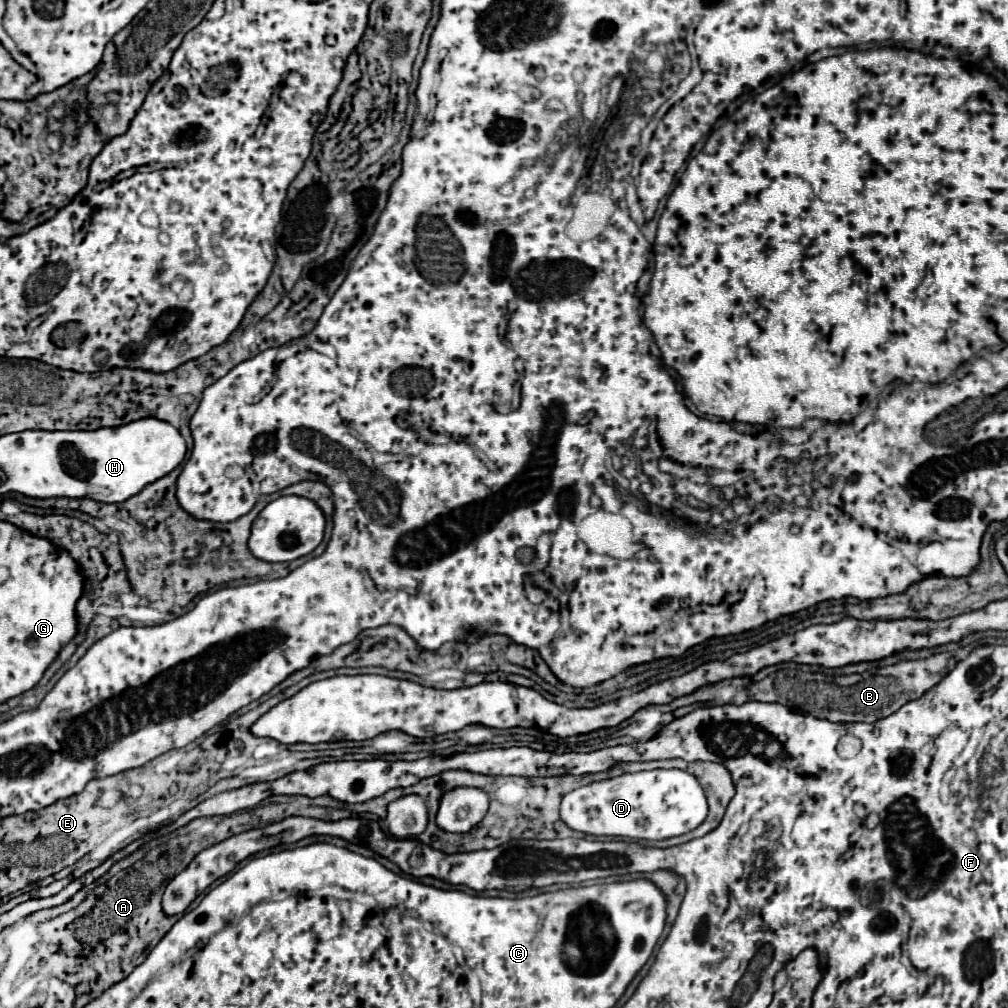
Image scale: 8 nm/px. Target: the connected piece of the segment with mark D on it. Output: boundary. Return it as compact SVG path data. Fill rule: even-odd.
M682 769L626 773L578 787L562 797L562 821L580 833L630 839L668 839L696 829L708 813L706 797L694 775Z

